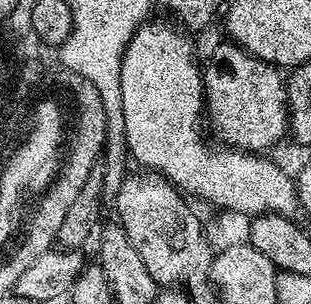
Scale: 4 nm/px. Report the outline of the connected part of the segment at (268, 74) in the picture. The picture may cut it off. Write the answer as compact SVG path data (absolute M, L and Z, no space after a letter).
M222 43L214 55L206 58L202 76L206 117L211 132L213 129L223 144L260 155L286 137L289 132L288 86L285 74L277 66L250 55L241 45Z

